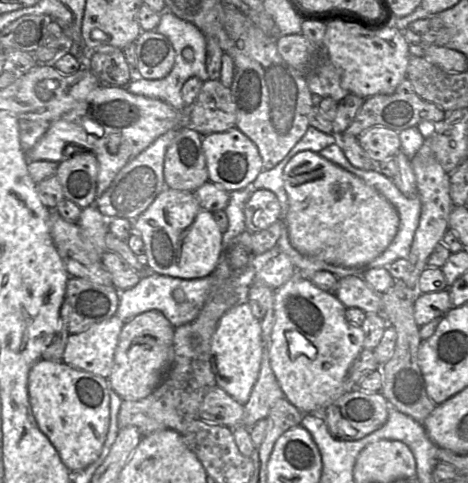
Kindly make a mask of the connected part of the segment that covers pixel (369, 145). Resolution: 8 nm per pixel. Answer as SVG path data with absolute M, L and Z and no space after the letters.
M374 126L358 137L362 149L374 163L394 158L401 151L399 133L382 126Z

